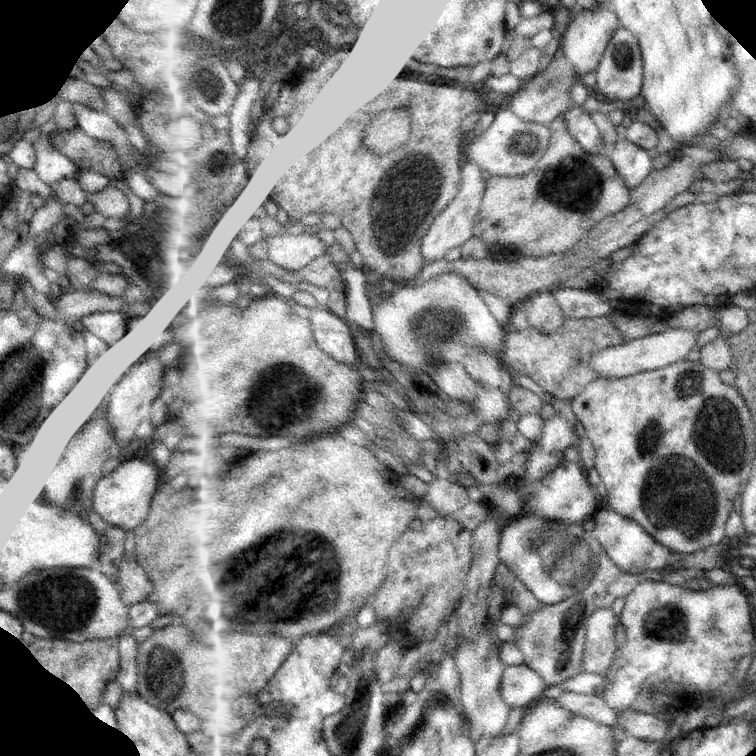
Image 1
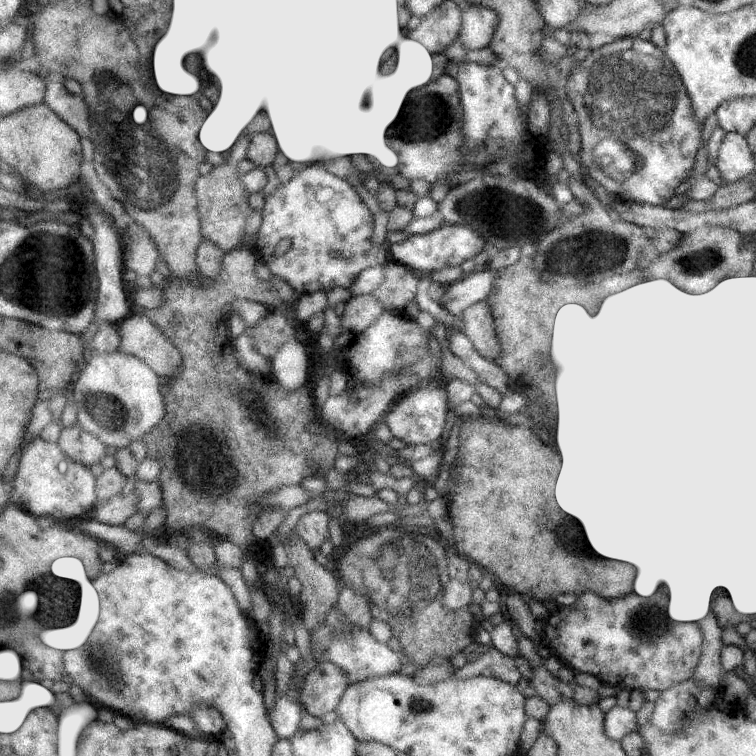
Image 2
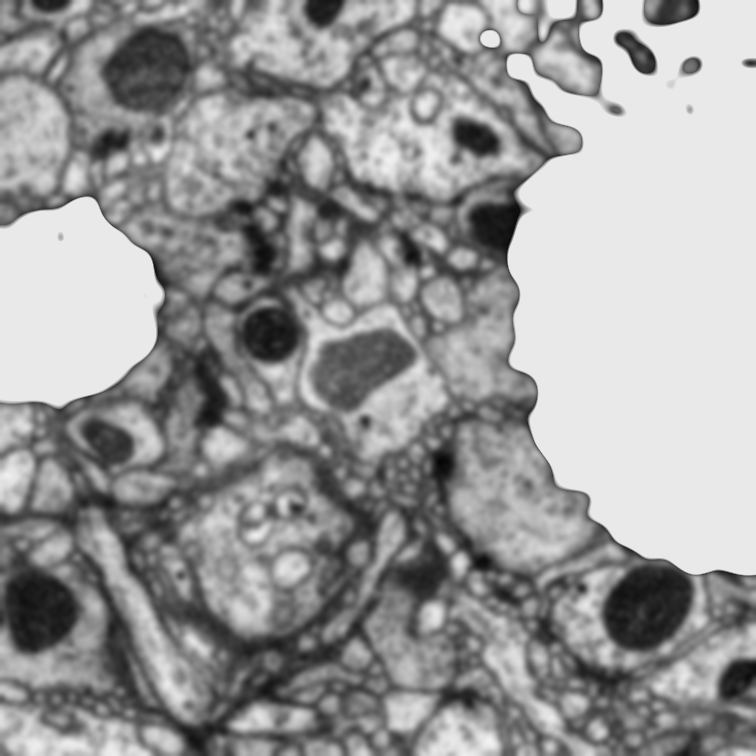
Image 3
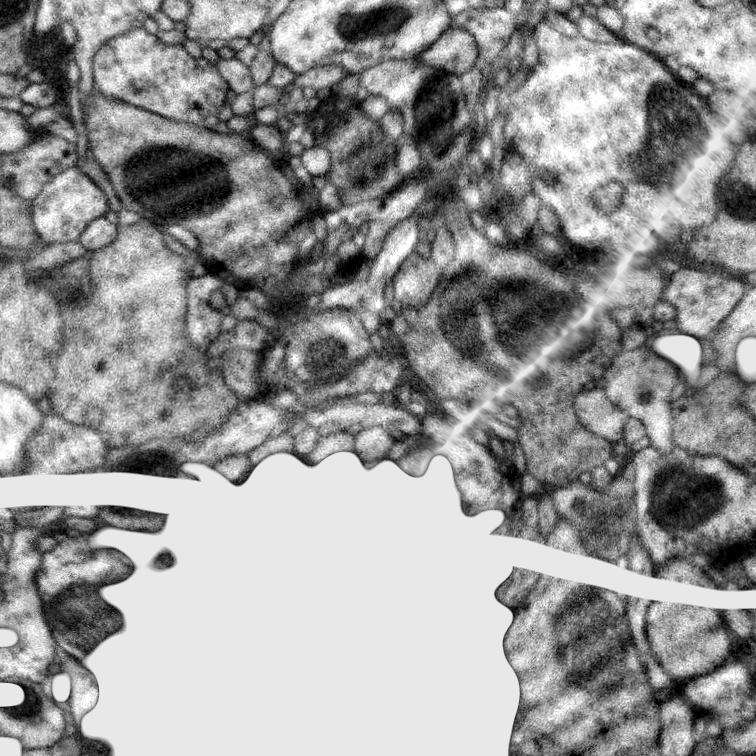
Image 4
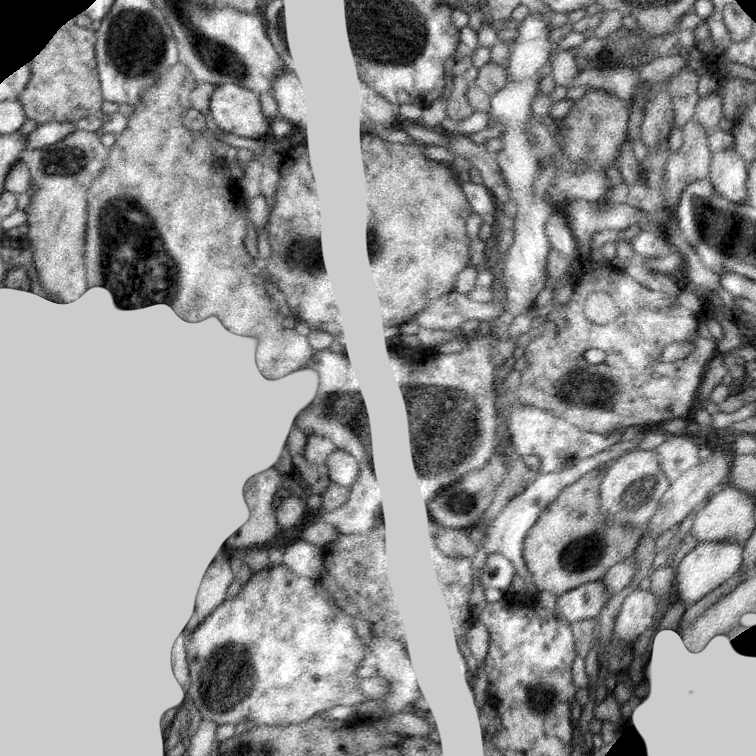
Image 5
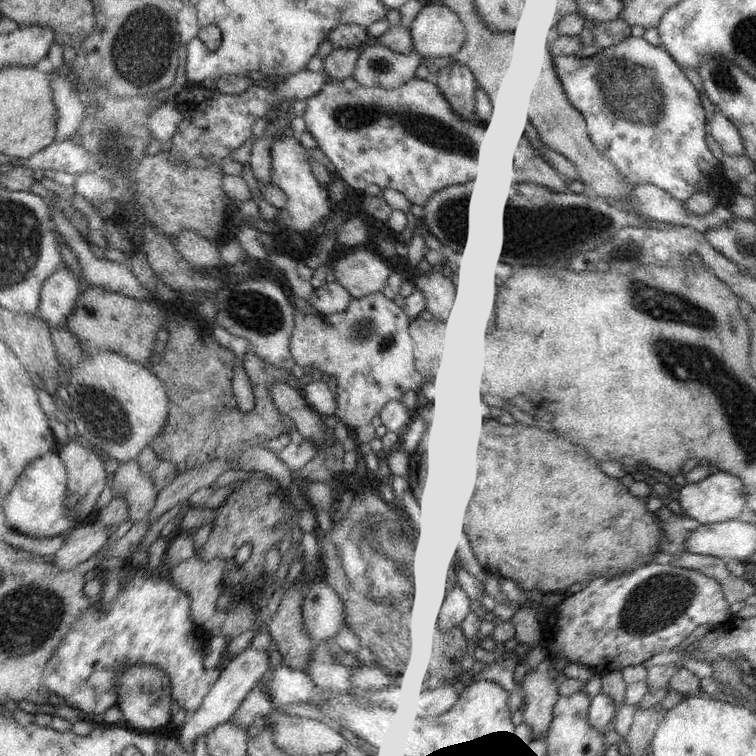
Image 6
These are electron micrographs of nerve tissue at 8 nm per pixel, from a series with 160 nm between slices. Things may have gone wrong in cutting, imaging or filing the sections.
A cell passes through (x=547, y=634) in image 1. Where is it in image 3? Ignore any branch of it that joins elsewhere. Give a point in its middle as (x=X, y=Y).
(x=406, y=40)

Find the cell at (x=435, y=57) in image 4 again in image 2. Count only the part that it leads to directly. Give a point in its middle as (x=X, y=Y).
(x=326, y=685)

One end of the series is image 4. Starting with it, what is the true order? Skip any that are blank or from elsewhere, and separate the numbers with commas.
4, 2, 6, 3, 5, 1

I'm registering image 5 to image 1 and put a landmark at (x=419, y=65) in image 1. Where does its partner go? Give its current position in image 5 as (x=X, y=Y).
(x=724, y=371)

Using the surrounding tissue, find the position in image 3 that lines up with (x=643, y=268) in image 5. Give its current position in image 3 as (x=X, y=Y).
(x=311, y=645)

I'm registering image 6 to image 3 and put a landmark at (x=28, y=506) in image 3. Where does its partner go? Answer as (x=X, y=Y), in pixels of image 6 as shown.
(x=42, y=525)

